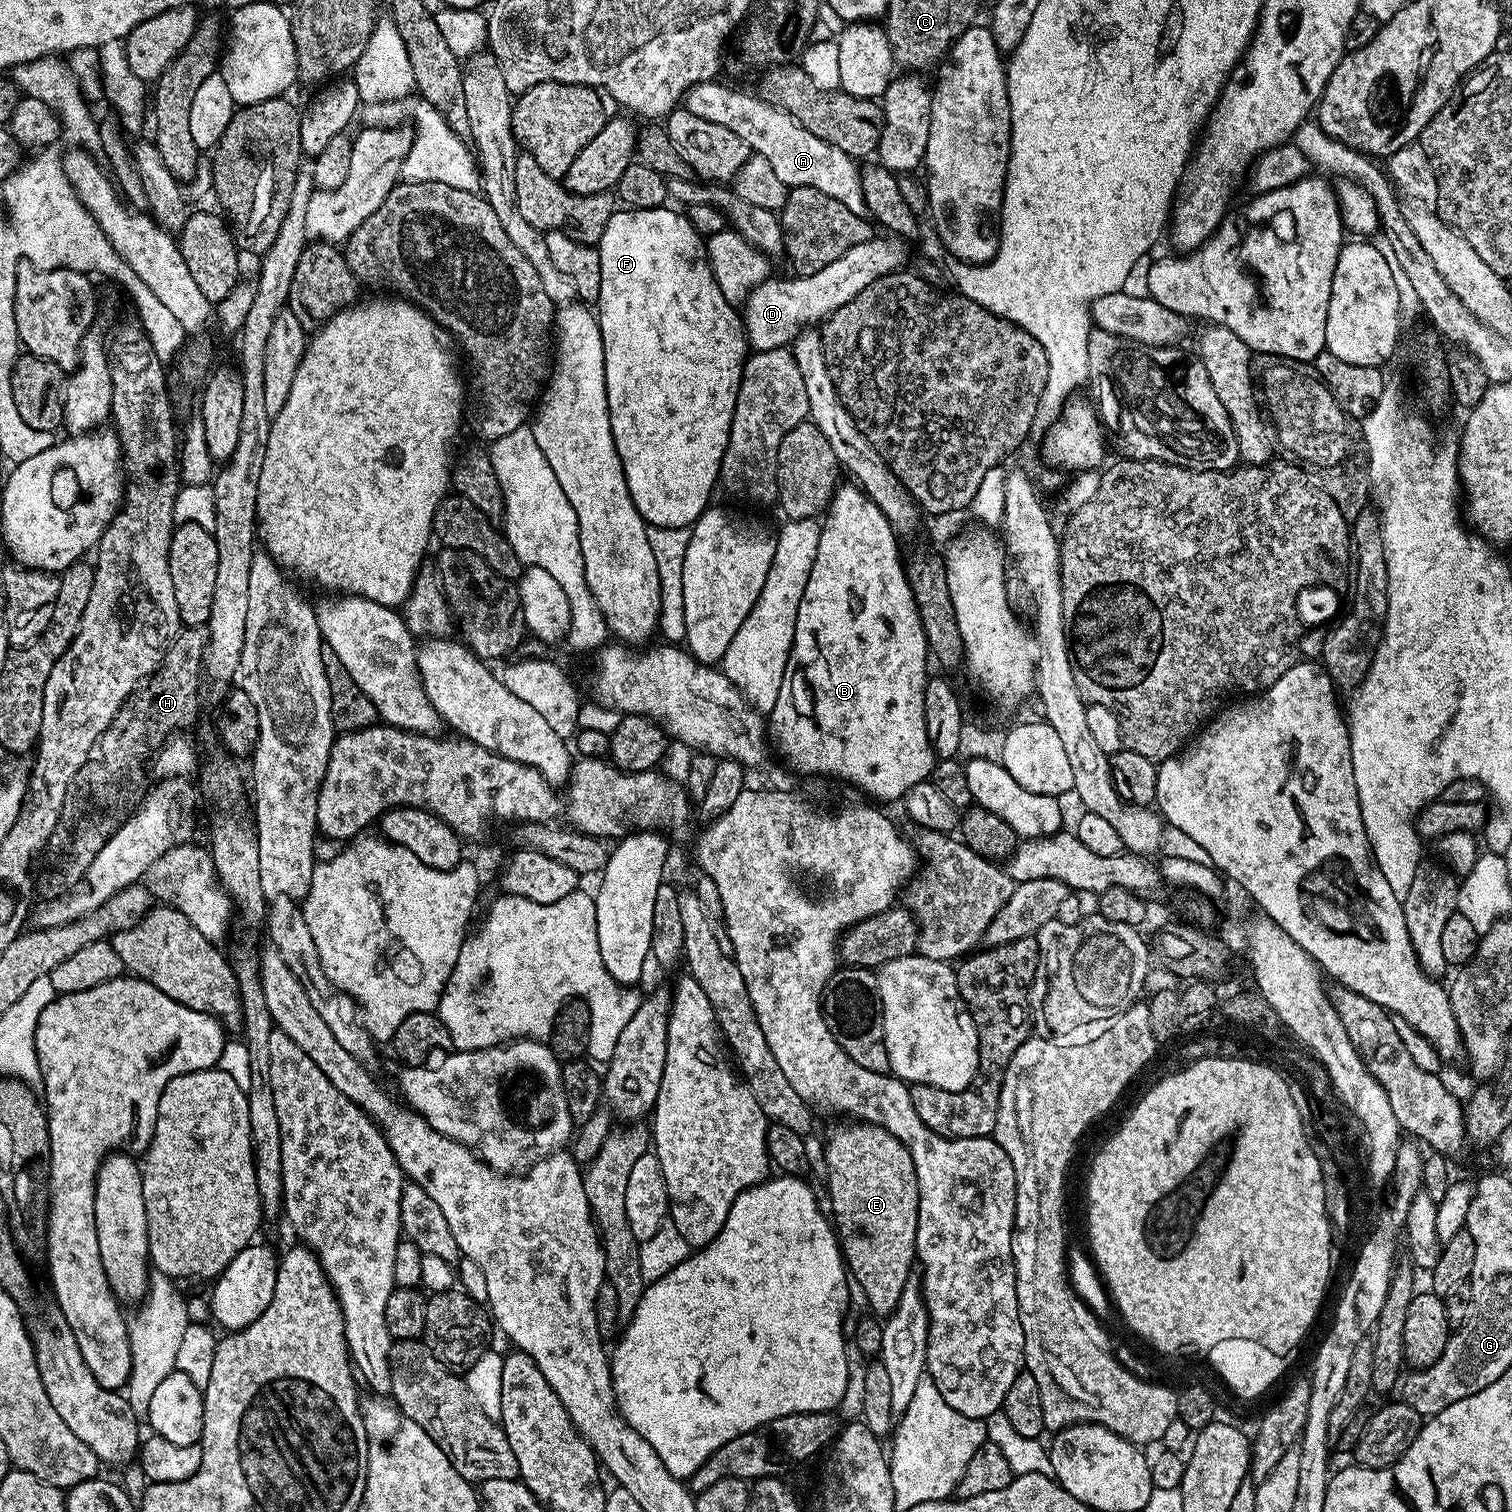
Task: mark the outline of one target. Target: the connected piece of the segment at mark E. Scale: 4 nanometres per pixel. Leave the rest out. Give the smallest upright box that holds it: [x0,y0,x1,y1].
[824,1123,918,1318]

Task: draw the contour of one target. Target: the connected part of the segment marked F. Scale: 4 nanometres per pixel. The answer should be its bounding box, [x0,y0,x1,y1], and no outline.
[598,206,750,528]

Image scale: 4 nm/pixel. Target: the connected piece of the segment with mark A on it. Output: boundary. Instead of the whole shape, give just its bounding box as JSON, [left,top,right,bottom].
[683,80,869,216]

